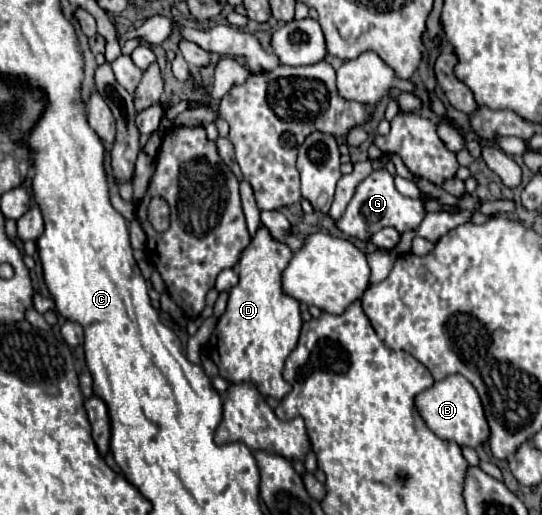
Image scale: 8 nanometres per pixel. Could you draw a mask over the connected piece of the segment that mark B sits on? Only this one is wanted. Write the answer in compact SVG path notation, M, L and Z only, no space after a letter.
M450 374L442 380L436 380L430 388L416 396L416 410L420 412L426 426L440 438L452 440L460 446L476 448L488 440L488 422L484 418L484 410L474 386L460 374Z

